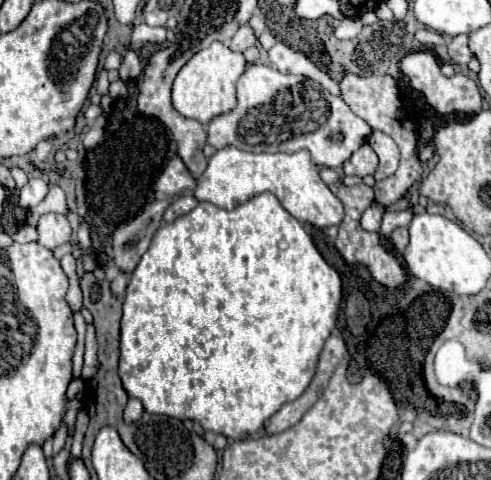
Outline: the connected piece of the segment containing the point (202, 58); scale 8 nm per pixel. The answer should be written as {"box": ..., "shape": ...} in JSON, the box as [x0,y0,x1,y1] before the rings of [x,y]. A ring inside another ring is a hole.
{"box":[173,41,245,125],"shape":[[[219,41],[211,43],[207,49],[195,53],[177,73],[173,83],[173,107],[189,119],[195,119],[203,125],[209,123],[213,117],[223,115],[237,105],[235,85],[237,79],[243,75],[243,71],[245,71],[245,57],[241,53],[231,51]]]}

